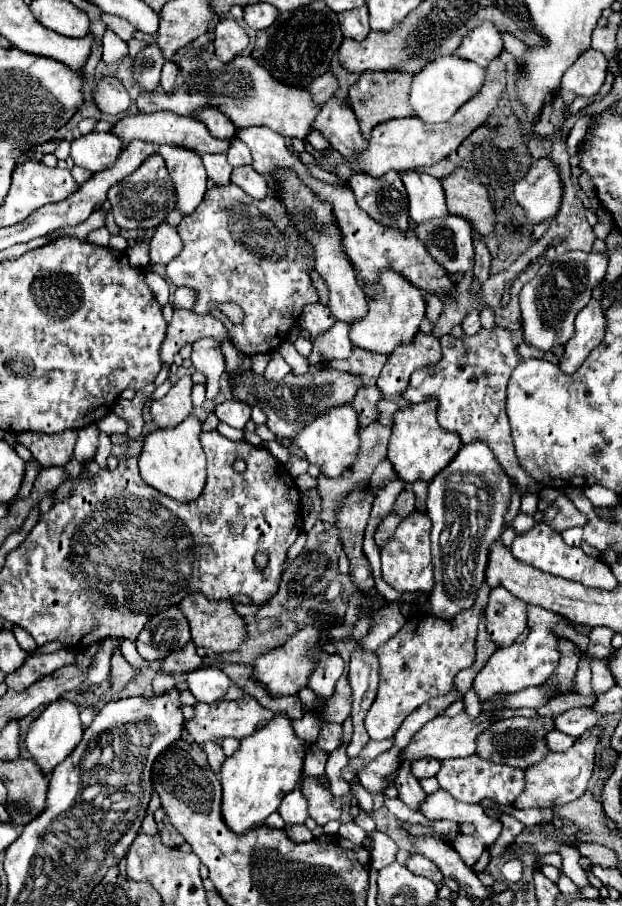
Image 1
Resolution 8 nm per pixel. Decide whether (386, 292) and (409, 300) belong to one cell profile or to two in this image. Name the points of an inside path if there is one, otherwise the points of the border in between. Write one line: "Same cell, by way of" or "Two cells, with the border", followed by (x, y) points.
Same cell, by way of (401, 296)

